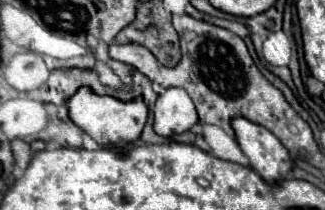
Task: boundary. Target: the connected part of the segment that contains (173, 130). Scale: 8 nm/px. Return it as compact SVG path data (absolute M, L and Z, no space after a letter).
M171 87L157 97L155 103L155 133L163 137L181 135L197 123L197 111L185 89Z

